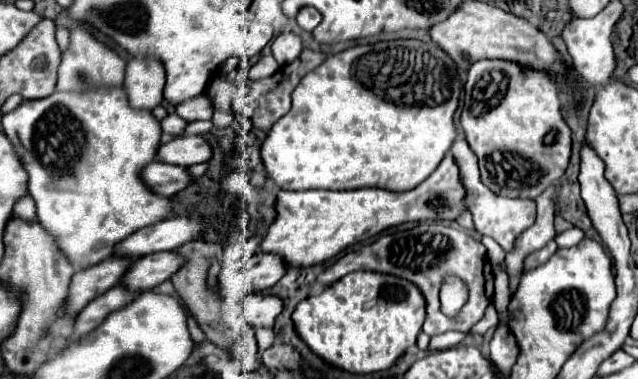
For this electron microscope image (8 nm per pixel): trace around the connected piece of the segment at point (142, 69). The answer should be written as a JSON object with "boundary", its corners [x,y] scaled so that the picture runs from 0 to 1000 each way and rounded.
{"boundary":[[[204,153],[197,174],[194,237],[210,290],[241,290],[257,259],[257,179],[248,158],[216,158]]]}

